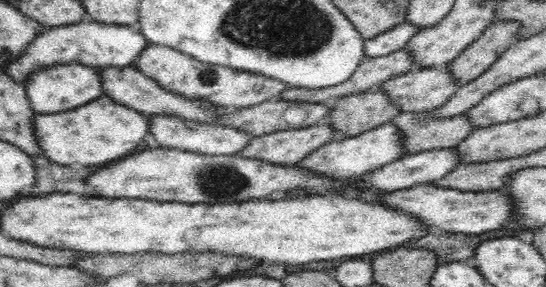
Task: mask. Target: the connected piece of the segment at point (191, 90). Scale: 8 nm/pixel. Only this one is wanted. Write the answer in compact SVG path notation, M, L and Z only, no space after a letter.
M149 44L135 60L136 68L154 79L167 91L186 98L204 98L224 111L240 110L260 102L276 99L289 88L286 83L262 74L233 69L227 66L200 62L180 51L162 45Z

